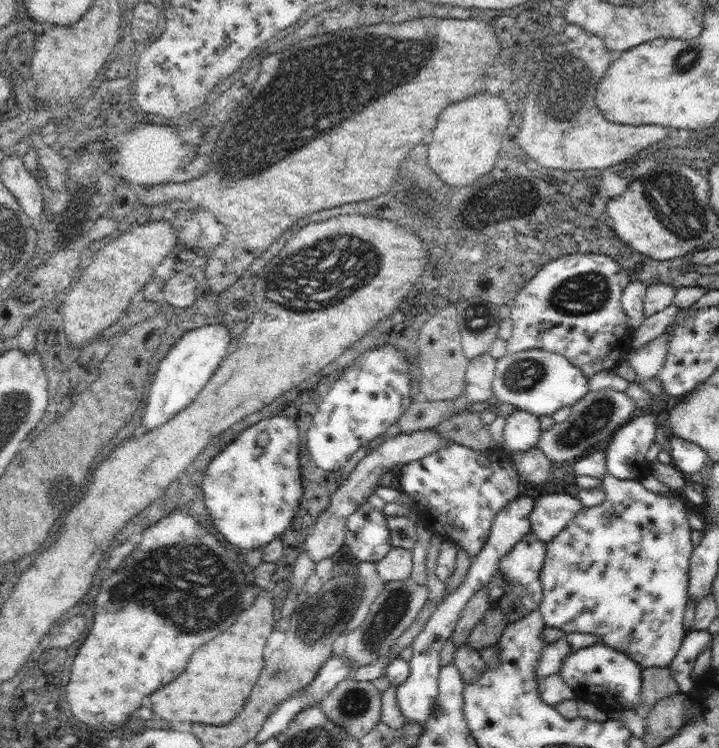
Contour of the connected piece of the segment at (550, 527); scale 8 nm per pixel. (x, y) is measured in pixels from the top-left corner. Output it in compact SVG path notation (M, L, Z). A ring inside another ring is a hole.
M572 491L566 494L549 493L539 496L529 516L531 530L546 544L553 536L564 530L582 507L582 501Z

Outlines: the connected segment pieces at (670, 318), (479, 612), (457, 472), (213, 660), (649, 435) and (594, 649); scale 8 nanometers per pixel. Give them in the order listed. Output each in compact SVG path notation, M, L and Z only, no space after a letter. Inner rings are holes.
M672 303L664 308L664 310L652 316L647 316L646 320L642 322L642 326L631 333L632 340L630 347L634 349L640 348L662 335L668 328L668 325L674 321L674 318L677 318L679 310L680 308Z
M482 588L469 599L453 630L451 640L457 648L467 645L467 639L472 633L472 629L484 619L489 609L491 609L491 605L487 598L487 591Z
M450 441L444 448L432 452L420 460L401 465L400 468L400 488L412 504L417 522L430 528L436 537L446 534L448 538L452 538L454 544L466 550L470 560L474 559L484 548L498 511L510 501L517 499L519 495L520 474L514 468L514 464L513 466L510 462L504 464L500 454L490 454L489 456L488 452L475 451L456 441Z
M262 592L250 608L240 612L236 624L230 630L222 632L210 644L200 646L192 654L186 670L180 674L180 680L176 678L150 696L152 710L164 720L228 724L242 710L260 676L260 670L264 668L262 650L270 632L274 630L272 608L272 598Z
M651 411L617 429L605 452L608 473L620 480L635 481L650 474L646 452L654 442L656 424L657 413Z
M595 643L588 648L568 653L560 667L560 676L574 689L576 700L590 702L604 712L623 712L634 710L641 704L641 669L630 655L613 650L602 643Z

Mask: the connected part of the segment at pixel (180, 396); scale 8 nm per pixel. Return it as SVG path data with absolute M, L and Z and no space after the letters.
M222 324L190 330L176 341L159 362L158 370L148 390L148 403L142 417L142 424L146 424L146 432L162 426L164 422L168 422L170 418L194 402L198 392L202 391L204 384L220 366L222 356L226 354L228 342L230 342L230 332Z

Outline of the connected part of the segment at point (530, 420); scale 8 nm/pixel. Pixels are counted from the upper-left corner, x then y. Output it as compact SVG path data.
M520 409L505 418L501 446L511 456L514 451L524 451L537 446L542 434L538 418L539 416Z

